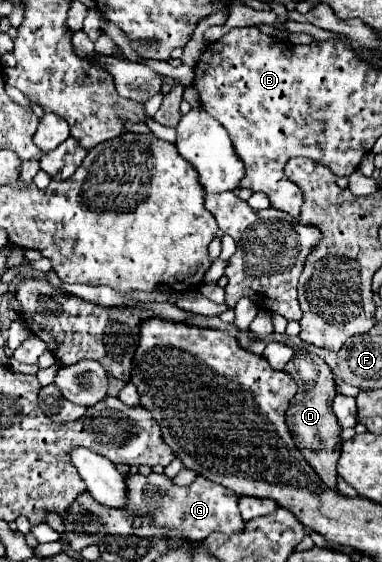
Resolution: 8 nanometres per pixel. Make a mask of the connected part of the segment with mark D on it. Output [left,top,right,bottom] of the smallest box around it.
[284,353,340,489]

